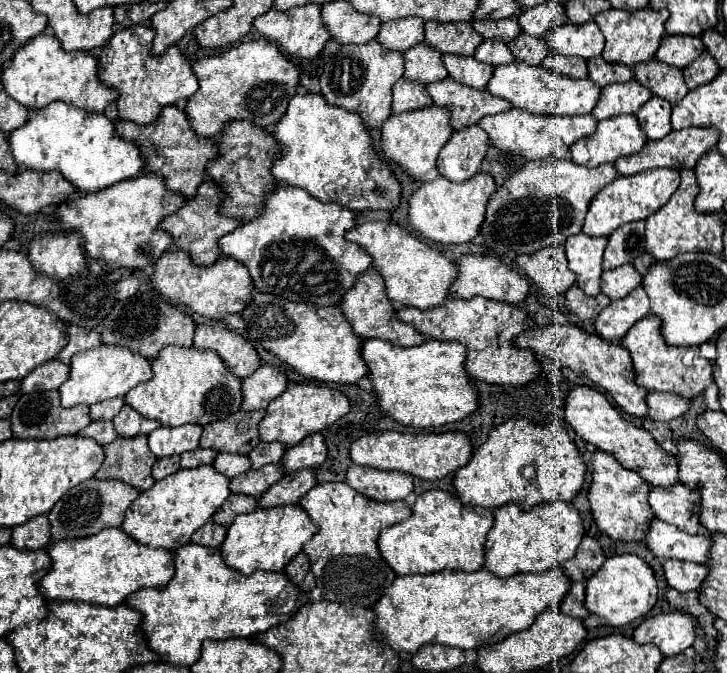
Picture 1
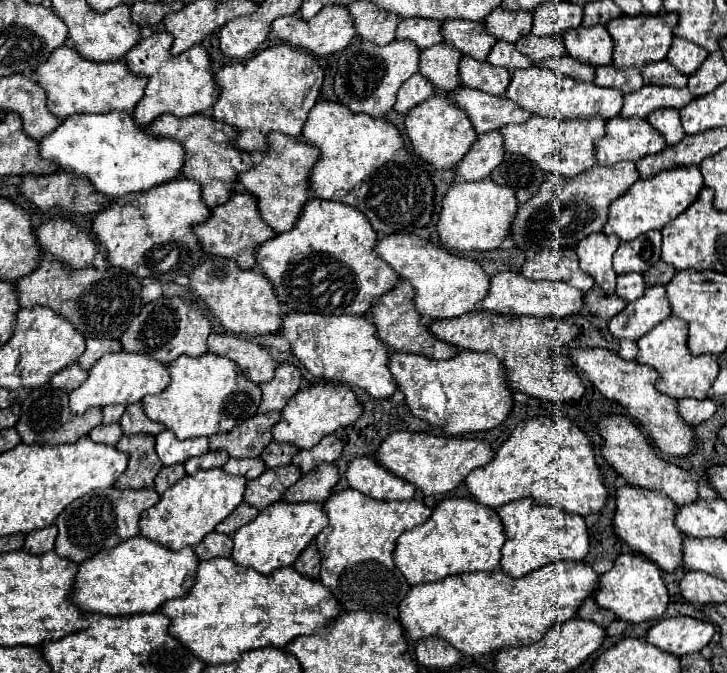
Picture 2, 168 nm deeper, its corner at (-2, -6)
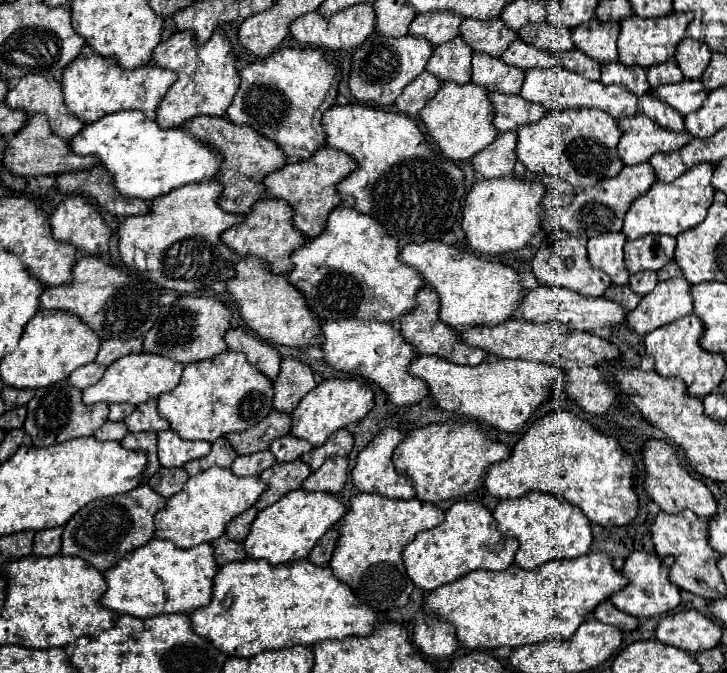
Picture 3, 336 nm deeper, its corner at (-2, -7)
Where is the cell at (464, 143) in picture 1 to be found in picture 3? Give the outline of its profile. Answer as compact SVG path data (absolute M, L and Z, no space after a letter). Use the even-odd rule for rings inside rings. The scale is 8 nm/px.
M516 132L498 134L496 140L480 150L474 158L474 170L480 172L484 178L502 178L512 174L516 164Z

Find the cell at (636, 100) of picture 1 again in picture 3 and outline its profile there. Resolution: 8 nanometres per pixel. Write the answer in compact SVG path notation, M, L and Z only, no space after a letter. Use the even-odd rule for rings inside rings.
M682 80L680 84L674 84L674 86L652 88L648 94L664 104L670 104L674 110L686 116L702 106L708 92L702 88L700 80Z

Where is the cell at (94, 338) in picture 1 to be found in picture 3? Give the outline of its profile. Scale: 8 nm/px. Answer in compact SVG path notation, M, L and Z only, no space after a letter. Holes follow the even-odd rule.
M132 338L132 340L104 340L100 344L100 350L96 354L96 364L100 366L108 366L114 360L118 360L124 354L132 354L132 352L142 352L142 340L140 338Z

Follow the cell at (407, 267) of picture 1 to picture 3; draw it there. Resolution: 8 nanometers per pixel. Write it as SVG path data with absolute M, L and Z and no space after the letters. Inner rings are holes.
M424 242L424 244L406 244L400 248L398 256L406 266L416 268L422 274L426 286L430 286L440 300L440 320L452 328L466 328L478 324L500 324L508 320L524 288L518 282L518 274L504 264L488 262L474 254L472 250L452 248L442 242Z

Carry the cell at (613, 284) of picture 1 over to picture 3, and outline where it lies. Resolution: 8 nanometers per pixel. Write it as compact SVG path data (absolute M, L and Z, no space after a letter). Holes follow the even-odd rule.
M638 272L638 274L632 274L632 276L630 276L628 286L630 286L632 292L644 296L644 294L648 294L648 292L654 290L656 282L658 282L658 280L656 280L656 272Z

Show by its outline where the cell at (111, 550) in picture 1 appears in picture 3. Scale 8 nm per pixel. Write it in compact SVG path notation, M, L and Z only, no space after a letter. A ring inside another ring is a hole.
M152 538L146 546L136 548L104 572L106 592L102 594L100 604L116 614L132 614L136 618L188 614L210 602L216 572L218 566L214 564L214 550L208 542L182 550L168 540Z

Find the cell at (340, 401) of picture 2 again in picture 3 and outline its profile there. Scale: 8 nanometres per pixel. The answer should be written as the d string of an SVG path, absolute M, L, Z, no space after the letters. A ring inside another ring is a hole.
M356 378L324 380L314 390L310 390L300 400L296 410L292 412L292 430L290 430L290 434L310 442L312 446L322 446L322 442L326 442L326 438L330 434L334 434L336 430L348 426L350 422L362 420L372 406L374 406L374 394L372 394L370 384L362 384Z

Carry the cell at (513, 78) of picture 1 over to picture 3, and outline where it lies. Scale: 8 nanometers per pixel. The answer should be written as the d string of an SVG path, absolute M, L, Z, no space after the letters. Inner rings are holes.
M554 66L548 70L526 70L520 96L528 102L542 104L546 110L566 110L566 108L586 106L586 108L600 108L612 118L632 116L636 112L636 102L638 102L638 98L622 86L604 86L600 82L586 80L562 66Z

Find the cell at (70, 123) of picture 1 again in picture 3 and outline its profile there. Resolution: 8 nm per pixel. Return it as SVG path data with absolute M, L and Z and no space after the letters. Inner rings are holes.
M114 112L108 116L102 116L100 120L92 124L84 124L84 128L74 134L68 140L70 152L78 156L94 156L98 162L108 170L114 188L126 196L126 198L140 198L140 200L154 200L156 196L162 196L174 188L180 188L190 182L202 182L210 180L218 168L220 168L220 156L214 152L214 148L198 142L194 136L186 134L182 128L172 128L172 130L162 130L154 114L148 116L146 112Z

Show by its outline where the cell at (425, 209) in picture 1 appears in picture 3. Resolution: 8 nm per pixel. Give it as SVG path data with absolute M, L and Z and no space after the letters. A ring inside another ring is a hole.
M508 176L474 182L466 194L460 222L466 246L476 254L486 256L524 248L528 240L540 230L540 218L544 214L540 208L542 196L544 186L540 182L524 182Z

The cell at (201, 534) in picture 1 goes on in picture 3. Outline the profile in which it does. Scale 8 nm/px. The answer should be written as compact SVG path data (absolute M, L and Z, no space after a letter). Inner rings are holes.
M226 536L212 540L212 548L214 548L214 558L216 558L218 566L224 566L228 562L236 562L236 560L246 560L244 546L240 542L226 538Z

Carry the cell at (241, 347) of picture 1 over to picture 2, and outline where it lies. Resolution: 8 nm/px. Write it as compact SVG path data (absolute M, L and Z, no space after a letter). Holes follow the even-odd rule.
M212 333L208 337L208 349L214 355L222 355L236 361L244 371L244 375L258 385L274 377L276 363L270 357L270 353L248 339L240 339L238 335L228 335L228 333L220 335Z

